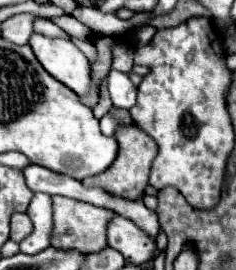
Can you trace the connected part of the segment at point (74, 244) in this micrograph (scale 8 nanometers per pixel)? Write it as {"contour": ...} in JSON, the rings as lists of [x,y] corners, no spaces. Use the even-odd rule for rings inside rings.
{"contour":[[[53,197],[53,235],[51,235],[51,247],[63,249],[63,251],[79,251],[79,253],[93,253],[101,251],[105,245],[105,223],[113,217],[111,211],[91,207],[89,203],[73,201],[67,197]]]}

